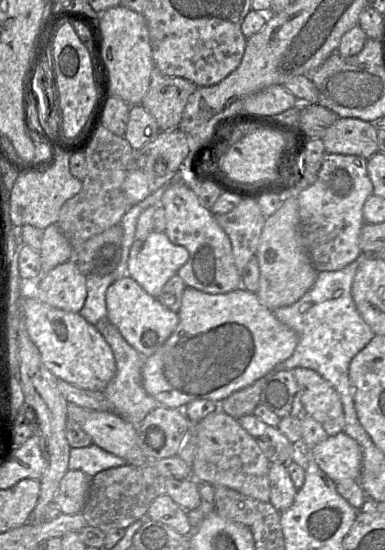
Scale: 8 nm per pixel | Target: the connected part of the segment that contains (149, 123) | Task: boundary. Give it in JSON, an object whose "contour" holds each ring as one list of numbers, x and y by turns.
{"contour":[[131,105,124,138,133,150,153,141,161,130,155,118,141,105]]}

